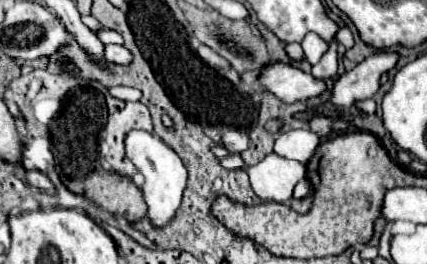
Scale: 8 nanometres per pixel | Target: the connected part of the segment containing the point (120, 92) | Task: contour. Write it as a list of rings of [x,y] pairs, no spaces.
[[[117,86],[117,88],[109,88],[109,92],[115,96],[115,98],[123,98],[123,100],[139,100],[141,98],[141,92],[135,90],[135,88],[125,88],[125,86]]]

